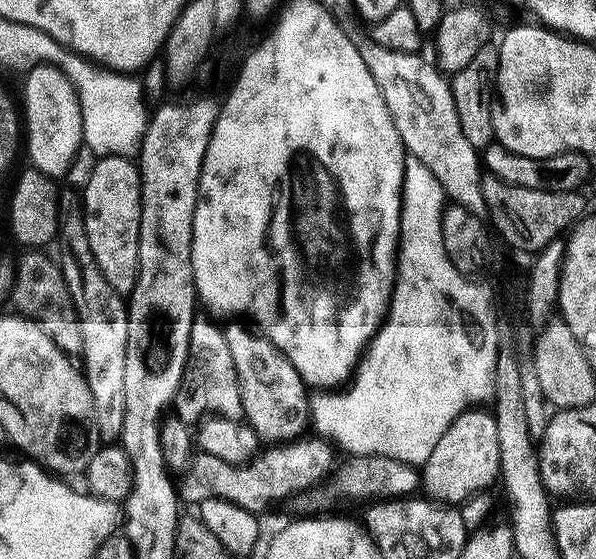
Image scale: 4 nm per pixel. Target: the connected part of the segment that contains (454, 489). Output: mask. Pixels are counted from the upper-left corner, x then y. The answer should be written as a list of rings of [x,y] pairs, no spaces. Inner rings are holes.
[[[477,406],[463,412],[438,438],[434,454],[422,465],[422,486],[433,501],[445,506],[459,506],[478,492],[491,489],[500,475],[498,426],[491,411]]]

